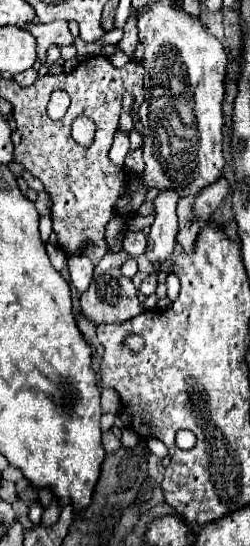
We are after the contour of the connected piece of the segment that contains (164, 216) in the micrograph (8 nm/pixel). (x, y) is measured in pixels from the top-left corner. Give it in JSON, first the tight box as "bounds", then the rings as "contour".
{"bounds":[145,193,179,263],"contour":[[[159,193],[155,203],[155,221],[151,225],[151,231],[147,235],[147,249],[145,255],[151,263],[165,263],[173,251],[175,251],[175,235],[179,231],[177,223],[177,197],[173,193]]]}

